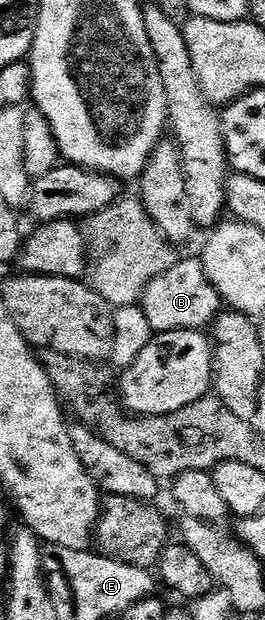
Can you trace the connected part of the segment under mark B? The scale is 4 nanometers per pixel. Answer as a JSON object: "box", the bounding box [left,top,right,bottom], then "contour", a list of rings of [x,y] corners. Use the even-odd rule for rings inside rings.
{"box":[140,258,222,332],"contour":[[[201,258],[177,260],[174,267],[150,283],[140,300],[153,332],[176,329],[203,330],[211,326],[222,309],[222,298],[205,275]]]}

